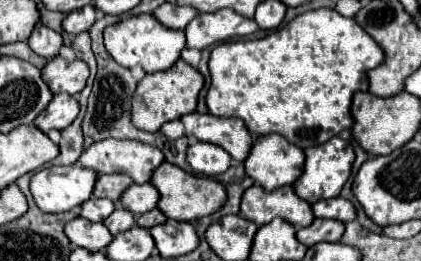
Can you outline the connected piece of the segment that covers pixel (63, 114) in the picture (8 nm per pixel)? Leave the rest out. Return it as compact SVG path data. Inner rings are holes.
M57 93L49 103L49 107L45 109L45 113L35 119L35 125L45 133L51 129L61 131L67 129L67 125L71 125L77 115L79 115L77 99L67 93Z

